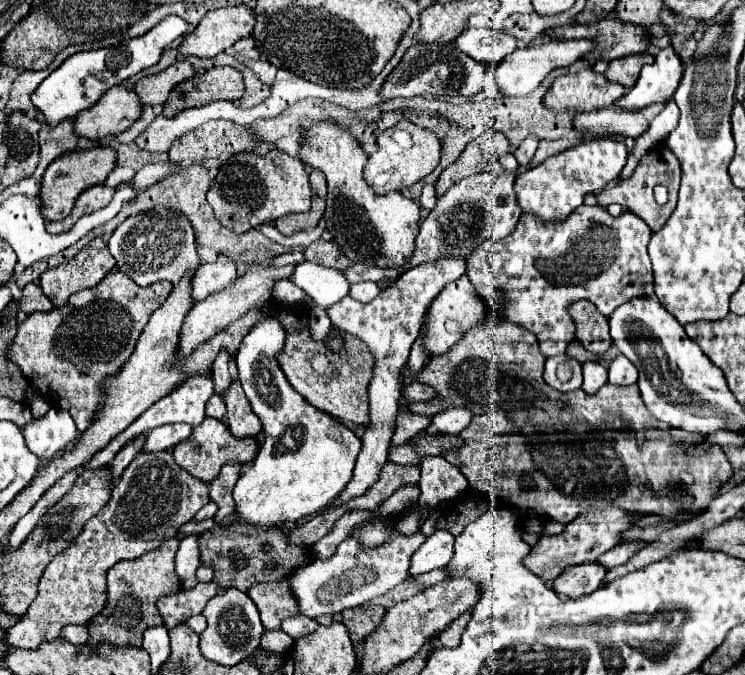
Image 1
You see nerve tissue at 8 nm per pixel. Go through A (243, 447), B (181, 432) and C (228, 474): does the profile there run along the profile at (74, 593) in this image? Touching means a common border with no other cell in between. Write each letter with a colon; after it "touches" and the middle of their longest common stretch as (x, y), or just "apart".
A: touches (186, 470)
B: touches (156, 450)
C: touches (208, 492)

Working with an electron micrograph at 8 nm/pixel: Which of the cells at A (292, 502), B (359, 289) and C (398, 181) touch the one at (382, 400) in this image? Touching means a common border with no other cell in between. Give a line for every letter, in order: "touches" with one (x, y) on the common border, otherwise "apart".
A: touches (352, 472)
B: touches (361, 301)
C: apart

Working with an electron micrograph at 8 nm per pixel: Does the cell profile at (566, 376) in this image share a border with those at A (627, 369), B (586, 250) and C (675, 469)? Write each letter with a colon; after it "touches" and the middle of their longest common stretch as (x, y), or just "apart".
A: apart
B: touches (556, 354)
C: touches (543, 372)

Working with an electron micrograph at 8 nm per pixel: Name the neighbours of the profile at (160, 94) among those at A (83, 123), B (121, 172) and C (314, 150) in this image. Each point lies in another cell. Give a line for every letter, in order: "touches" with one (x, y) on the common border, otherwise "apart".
A: touches (138, 98)
B: apart
C: apart

